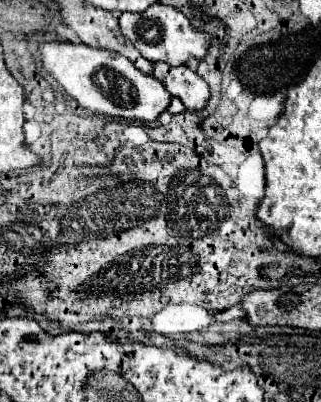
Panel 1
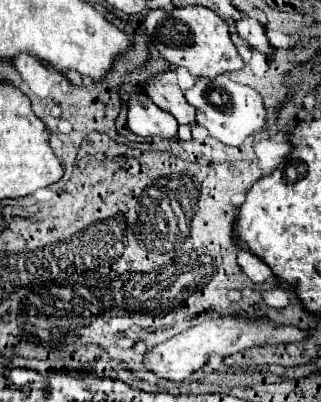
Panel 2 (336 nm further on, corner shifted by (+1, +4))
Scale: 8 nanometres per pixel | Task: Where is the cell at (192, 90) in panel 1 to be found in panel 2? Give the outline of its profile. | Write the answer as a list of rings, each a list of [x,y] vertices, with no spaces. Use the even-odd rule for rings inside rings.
[[[218,76],[214,80],[198,78],[196,84],[184,92],[184,96],[196,108],[196,122],[200,126],[204,126],[214,138],[218,138],[220,142],[224,142],[228,146],[240,146],[252,132],[262,128],[264,118],[266,118],[264,102],[262,102],[260,94],[256,90],[252,90],[250,86],[232,82],[226,76]],[[212,90],[220,92],[220,96],[222,96],[220,106],[214,106],[208,102],[208,92],[212,92]]]

